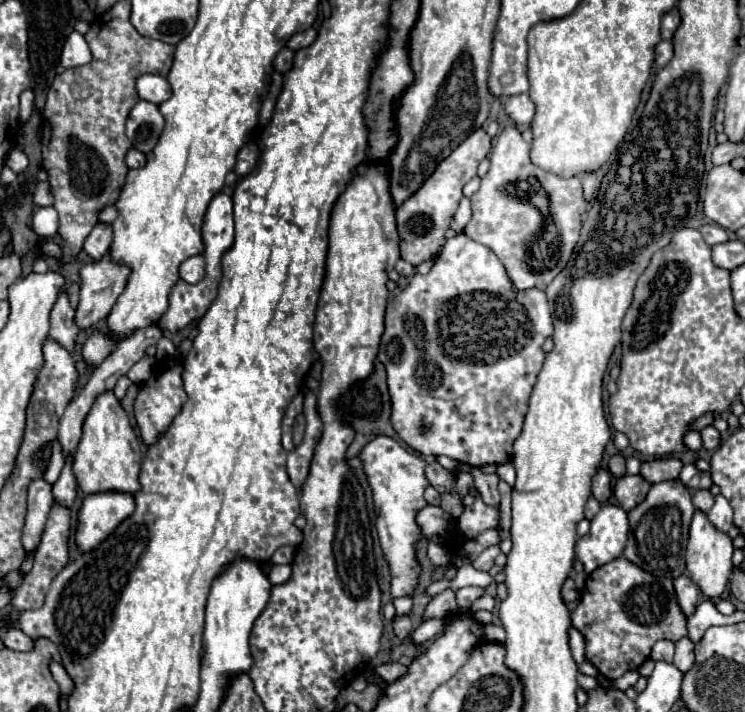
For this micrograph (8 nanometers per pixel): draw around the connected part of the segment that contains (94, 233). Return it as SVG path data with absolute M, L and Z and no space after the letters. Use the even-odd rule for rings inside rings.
M96 223L94 229L90 231L90 235L88 235L86 241L84 241L84 251L86 251L94 261L100 261L100 259L108 253L110 243L112 243L112 229L110 229L110 225L106 225L106 223Z

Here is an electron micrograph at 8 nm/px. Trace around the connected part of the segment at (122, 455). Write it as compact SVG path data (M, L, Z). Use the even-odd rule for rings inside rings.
M106 391L96 399L90 413L86 415L82 439L74 453L72 469L78 487L82 489L84 495L108 493L108 491L136 495L140 491L140 483L138 483L140 467L142 467L142 451L136 433L130 427L128 415L124 413L120 401L110 391Z

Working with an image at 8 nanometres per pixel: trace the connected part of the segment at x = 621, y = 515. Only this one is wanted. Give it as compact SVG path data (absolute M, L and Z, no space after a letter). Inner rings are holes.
M602 505L592 519L590 533L576 543L576 557L584 563L584 571L592 573L596 567L620 557L628 539L628 517L618 505Z

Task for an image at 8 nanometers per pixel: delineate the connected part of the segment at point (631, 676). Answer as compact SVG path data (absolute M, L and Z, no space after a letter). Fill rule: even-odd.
M628 671L628 673L624 673L620 679L614 681L614 687L620 689L620 691L626 691L628 687L632 687L632 685L638 681L638 677L640 677L638 671Z

